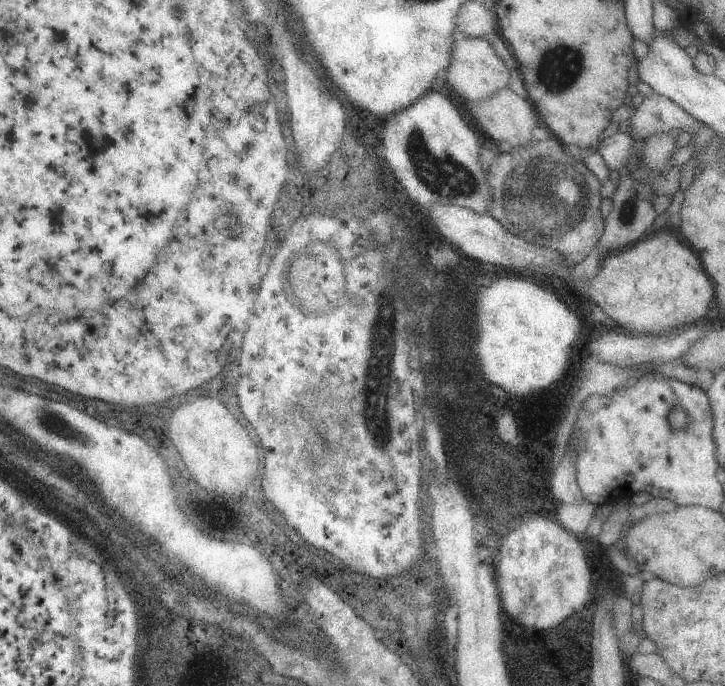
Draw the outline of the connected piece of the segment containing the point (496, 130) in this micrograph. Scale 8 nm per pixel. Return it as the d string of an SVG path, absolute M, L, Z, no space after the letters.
M509 87L498 90L496 94L484 98L482 102L472 102L472 116L478 120L480 128L488 134L488 140L492 140L492 146L496 146L501 142L507 142L510 146L526 146L532 141L532 132L534 128L539 126L541 122L536 114L536 110L532 108L533 104L528 102L526 98L522 98Z

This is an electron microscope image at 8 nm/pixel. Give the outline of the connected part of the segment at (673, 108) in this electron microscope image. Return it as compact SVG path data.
M658 93L646 96L630 117L629 133L640 140L652 138L654 134L664 134L673 128L696 134L702 130L702 123L690 114L684 114L672 100Z

